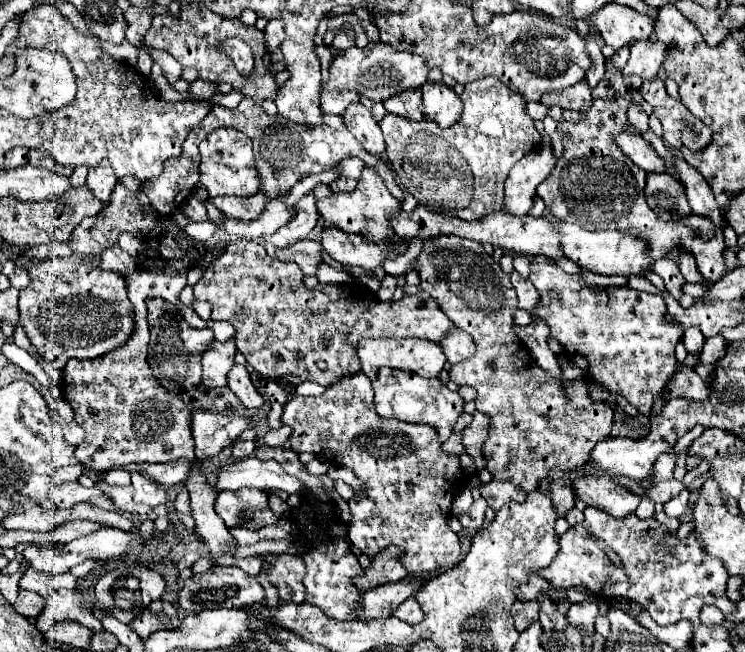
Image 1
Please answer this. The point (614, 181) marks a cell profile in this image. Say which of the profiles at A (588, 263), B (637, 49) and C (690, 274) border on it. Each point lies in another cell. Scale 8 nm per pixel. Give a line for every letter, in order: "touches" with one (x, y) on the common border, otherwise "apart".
A: touches (607, 229)
B: touches (631, 74)
C: touches (695, 263)

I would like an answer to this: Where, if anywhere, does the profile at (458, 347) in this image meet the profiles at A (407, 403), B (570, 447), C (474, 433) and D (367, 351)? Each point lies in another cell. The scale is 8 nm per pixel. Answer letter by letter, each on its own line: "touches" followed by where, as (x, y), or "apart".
A: apart
B: touches (473, 341)
C: apart
D: touches (442, 351)

